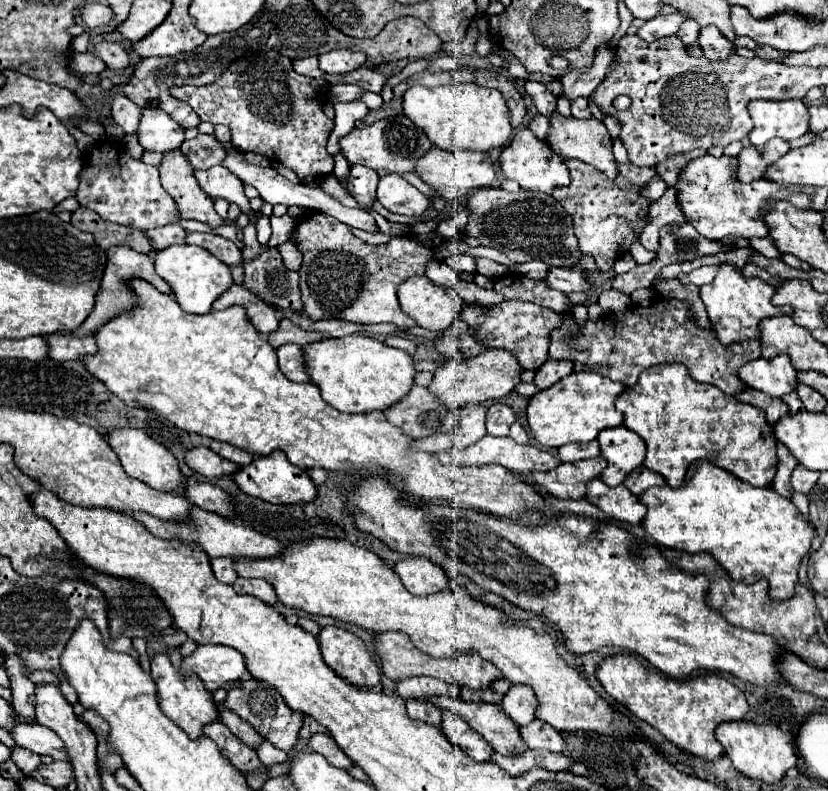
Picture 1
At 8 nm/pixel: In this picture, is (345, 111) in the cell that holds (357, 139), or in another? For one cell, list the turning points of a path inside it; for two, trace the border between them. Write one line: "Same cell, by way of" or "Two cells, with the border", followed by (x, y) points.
Two cells, with the border (339, 151), (339, 137), (345, 136), (349, 131), (352, 131), (354, 128)

